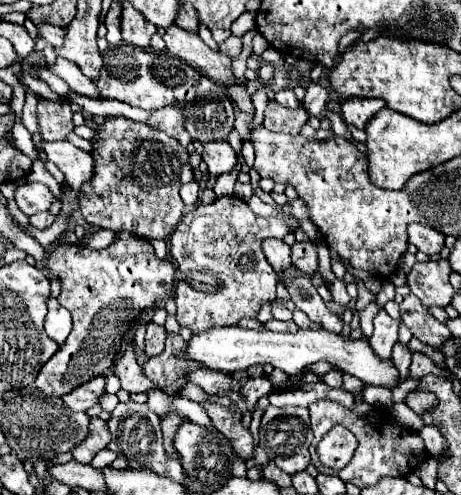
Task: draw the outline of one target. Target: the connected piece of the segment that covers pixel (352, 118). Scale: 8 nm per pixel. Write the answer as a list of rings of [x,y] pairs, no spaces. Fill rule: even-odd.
[[[346,98],[346,102],[342,102],[342,118],[346,124],[364,128],[366,122],[384,106],[386,102],[380,98]]]

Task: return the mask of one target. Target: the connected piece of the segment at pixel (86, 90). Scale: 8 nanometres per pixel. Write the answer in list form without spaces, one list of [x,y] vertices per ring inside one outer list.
[[[58,58],[56,64],[50,68],[50,72],[56,72],[74,92],[84,94],[88,98],[100,98],[98,86],[90,78],[86,78],[74,62],[68,62],[64,58]]]

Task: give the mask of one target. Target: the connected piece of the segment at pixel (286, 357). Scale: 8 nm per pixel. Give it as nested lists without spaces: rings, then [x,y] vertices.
[[[238,326],[232,328],[216,328],[206,330],[200,336],[194,336],[188,344],[188,350],[184,354],[178,354],[182,358],[192,358],[202,364],[206,364],[210,370],[220,372],[238,372],[248,370],[254,364],[272,364],[274,368],[284,370],[288,376],[302,374],[306,364],[326,360],[334,366],[340,366],[344,372],[360,378],[364,384],[372,386],[384,386],[394,388],[398,384],[398,370],[392,362],[384,362],[372,354],[372,348],[366,340],[350,340],[340,338],[340,334],[328,332],[328,330],[298,330],[296,334],[288,332],[270,332],[270,330],[244,330]]]

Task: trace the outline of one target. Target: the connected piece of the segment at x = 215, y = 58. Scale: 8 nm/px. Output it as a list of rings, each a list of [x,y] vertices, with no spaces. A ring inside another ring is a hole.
[[[172,24],[166,28],[162,38],[164,38],[170,54],[174,54],[176,58],[182,58],[190,66],[198,68],[212,82],[220,82],[220,84],[236,82],[238,84],[238,80],[232,76],[230,58],[212,50],[210,46],[206,46],[196,32],[188,32],[188,30],[180,28],[178,24]]]

